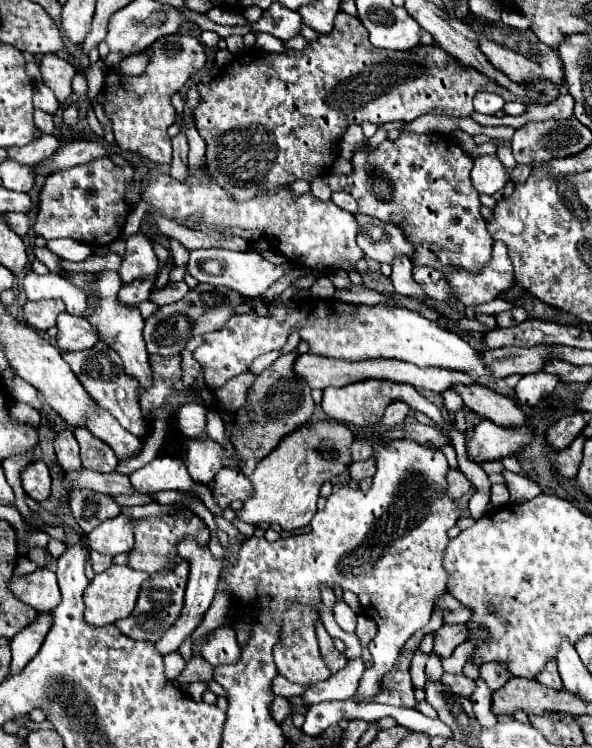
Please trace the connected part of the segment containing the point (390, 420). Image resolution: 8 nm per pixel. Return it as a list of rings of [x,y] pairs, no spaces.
[[[395,401],[395,403],[391,403],[391,405],[385,409],[383,419],[381,419],[381,425],[387,427],[387,429],[389,429],[389,427],[395,427],[395,425],[401,425],[401,423],[405,421],[407,413],[409,413],[407,403],[403,403],[403,401]]]

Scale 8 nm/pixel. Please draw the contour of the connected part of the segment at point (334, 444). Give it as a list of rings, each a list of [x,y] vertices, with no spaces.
[[[323,421],[323,423],[307,423],[297,431],[289,433],[277,449],[273,449],[267,457],[263,457],[255,471],[249,475],[253,485],[253,497],[243,501],[243,507],[235,513],[237,521],[245,521],[249,525],[281,525],[285,531],[293,531],[309,525],[317,511],[319,487],[323,481],[333,479],[343,473],[351,465],[349,445],[353,443],[353,431],[341,423]]]

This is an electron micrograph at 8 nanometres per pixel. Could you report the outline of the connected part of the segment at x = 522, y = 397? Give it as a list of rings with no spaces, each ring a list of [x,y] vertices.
[[[531,373],[521,377],[521,381],[515,387],[515,395],[517,395],[517,403],[529,411],[531,407],[535,407],[539,401],[543,401],[547,395],[551,395],[555,391],[559,383],[557,375],[549,375],[549,373]]]

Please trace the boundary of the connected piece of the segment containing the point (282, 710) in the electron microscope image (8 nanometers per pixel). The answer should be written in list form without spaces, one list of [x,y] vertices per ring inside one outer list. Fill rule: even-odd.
[[[277,697],[277,701],[271,705],[271,711],[273,711],[273,715],[275,715],[275,719],[277,719],[279,723],[293,713],[291,709],[293,709],[293,707],[291,707],[289,699],[285,699],[285,697]]]

